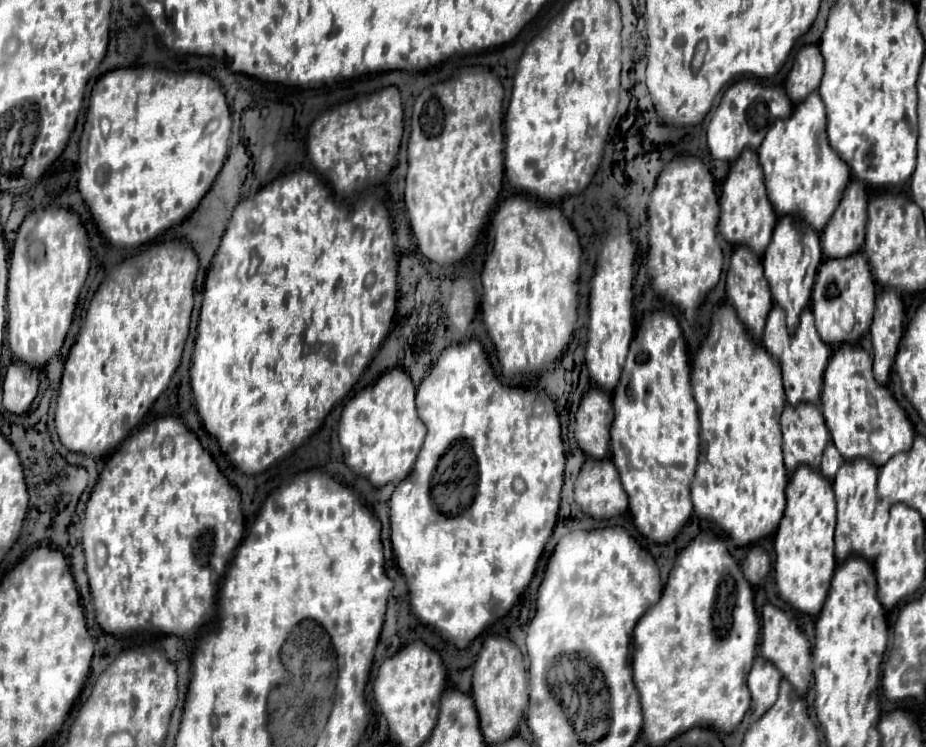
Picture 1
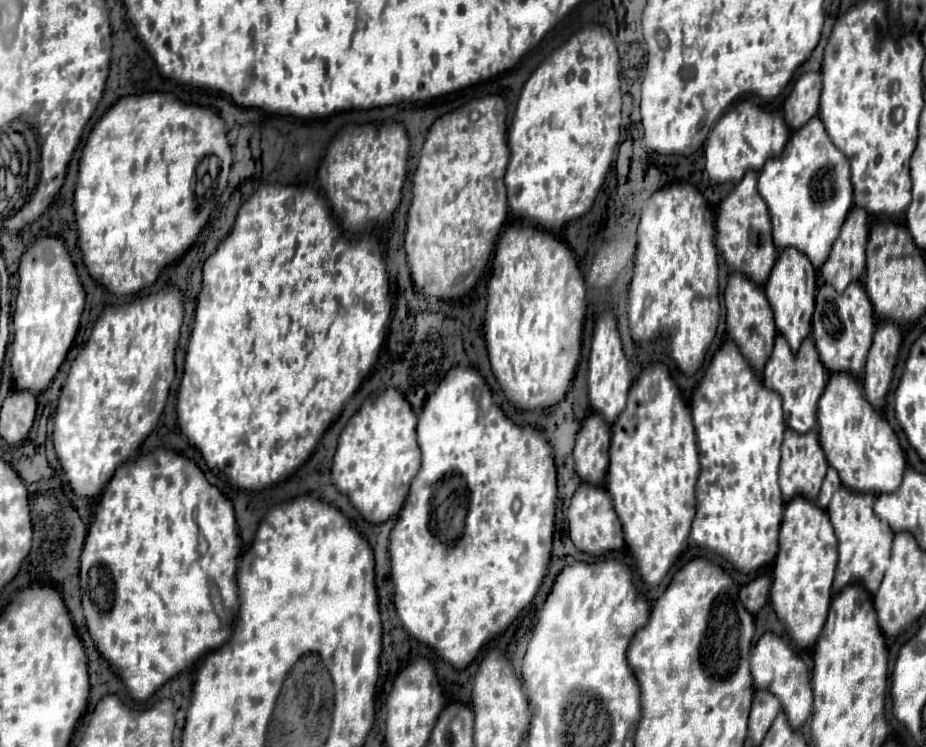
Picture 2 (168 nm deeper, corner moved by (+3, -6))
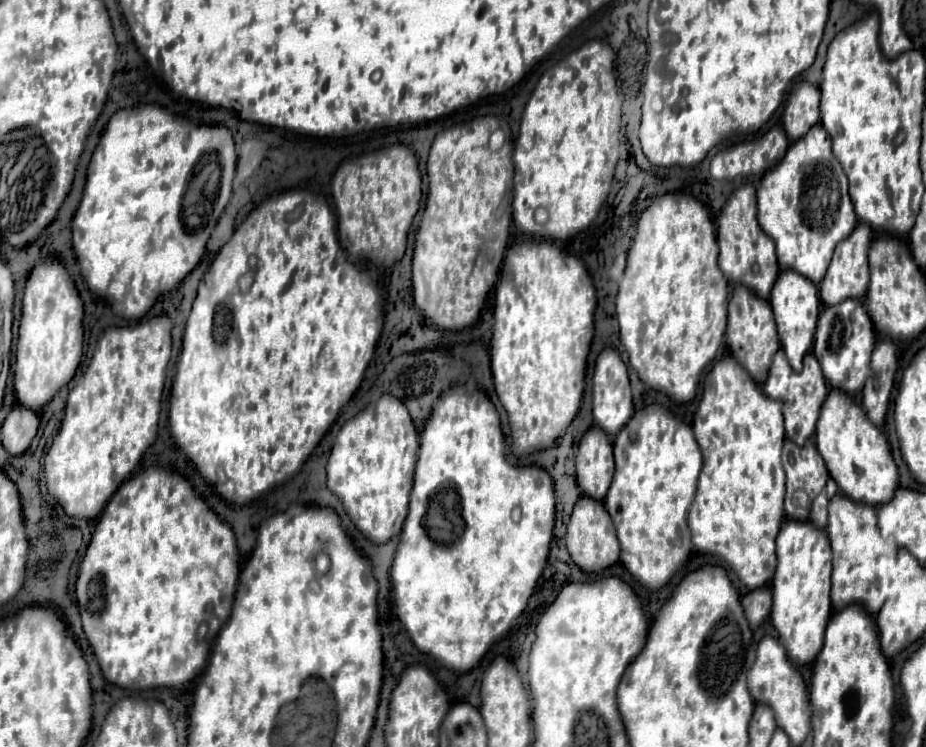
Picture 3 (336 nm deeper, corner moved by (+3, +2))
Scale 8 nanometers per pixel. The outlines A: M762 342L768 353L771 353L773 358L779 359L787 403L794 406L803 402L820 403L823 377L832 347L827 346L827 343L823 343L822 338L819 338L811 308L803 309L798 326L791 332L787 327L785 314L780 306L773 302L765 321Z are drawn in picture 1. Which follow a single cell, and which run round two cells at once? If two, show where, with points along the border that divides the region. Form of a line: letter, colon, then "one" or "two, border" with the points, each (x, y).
A: one

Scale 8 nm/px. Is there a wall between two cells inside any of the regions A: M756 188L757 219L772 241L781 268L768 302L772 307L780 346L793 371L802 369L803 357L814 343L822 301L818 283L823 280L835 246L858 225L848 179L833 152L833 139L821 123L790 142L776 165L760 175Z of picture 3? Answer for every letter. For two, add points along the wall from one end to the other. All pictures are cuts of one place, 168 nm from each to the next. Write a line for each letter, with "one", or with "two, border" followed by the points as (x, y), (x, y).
A: two, border (781, 269), (788, 268), (796, 271), (817, 284)

